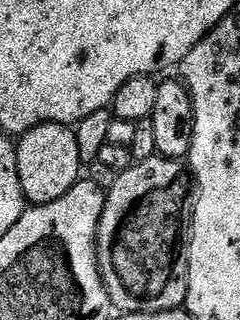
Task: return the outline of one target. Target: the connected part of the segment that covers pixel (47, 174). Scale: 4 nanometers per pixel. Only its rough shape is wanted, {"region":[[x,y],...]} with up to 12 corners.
{"region":[[42,122],[17,139],[20,188],[60,200],[84,164],[71,127]]}

